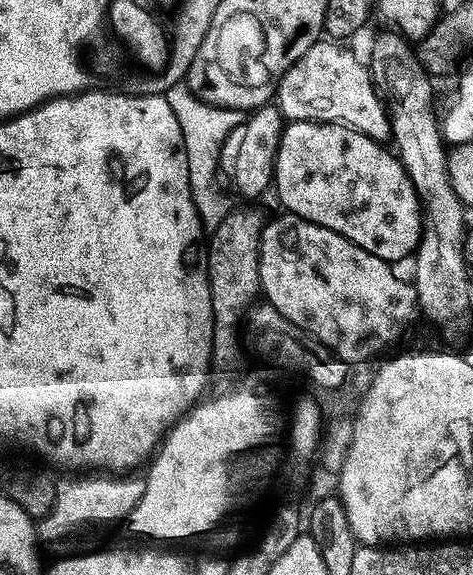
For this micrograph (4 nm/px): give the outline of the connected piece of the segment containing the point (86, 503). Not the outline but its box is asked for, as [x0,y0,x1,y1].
[39,472,145,542]

